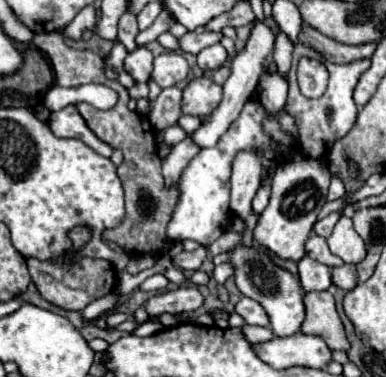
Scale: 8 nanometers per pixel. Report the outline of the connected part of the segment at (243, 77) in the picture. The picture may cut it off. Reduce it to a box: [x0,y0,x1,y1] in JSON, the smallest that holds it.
[192,22,274,148]

